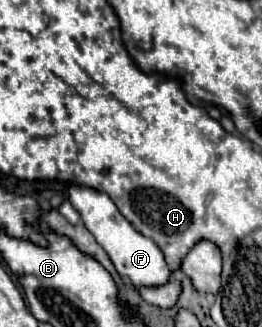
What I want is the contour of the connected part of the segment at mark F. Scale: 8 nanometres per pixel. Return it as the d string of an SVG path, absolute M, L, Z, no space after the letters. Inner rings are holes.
M71 186L69 200L71 200L73 208L77 208L77 212L81 214L85 228L95 236L95 240L109 254L117 272L121 276L127 276L133 286L155 288L155 286L163 286L169 282L171 270L165 262L161 248L151 238L145 238L139 230L135 230L131 226L131 222L123 218L123 214L117 210L113 200L105 192L99 192L99 190L87 188L87 186Z

